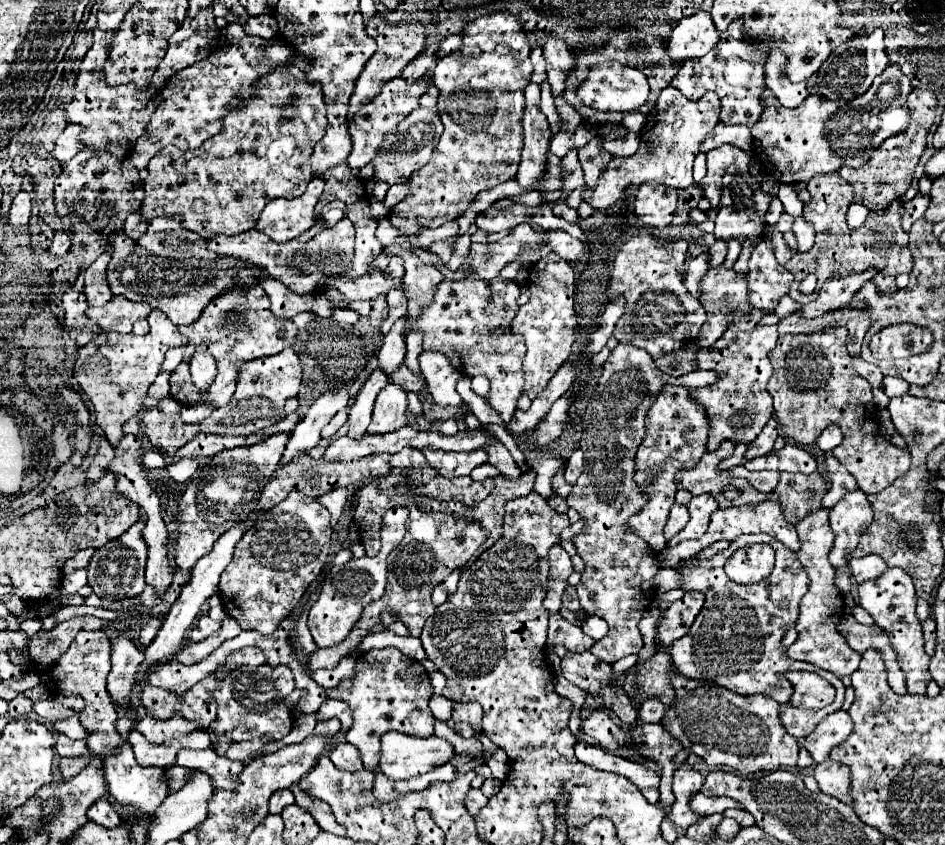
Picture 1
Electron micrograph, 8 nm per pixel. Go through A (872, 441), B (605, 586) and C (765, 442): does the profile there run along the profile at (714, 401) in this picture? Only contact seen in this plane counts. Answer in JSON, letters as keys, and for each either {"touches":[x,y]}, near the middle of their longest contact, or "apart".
{"A":{"touches":[770,376]},"B":{"touches":[713,383]},"C":{"touches":[761,429]}}

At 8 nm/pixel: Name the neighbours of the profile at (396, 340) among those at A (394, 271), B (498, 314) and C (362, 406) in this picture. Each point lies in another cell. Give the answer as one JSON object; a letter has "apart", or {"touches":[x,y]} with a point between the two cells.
{"A":"apart","B":{"touches":[403,327]},"C":{"touches":[383,372]}}

